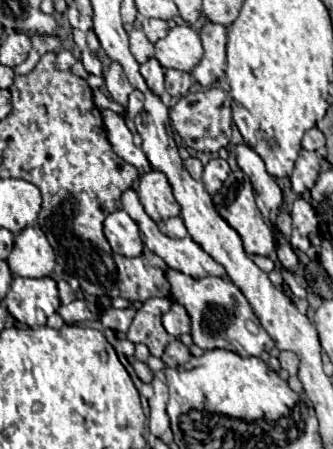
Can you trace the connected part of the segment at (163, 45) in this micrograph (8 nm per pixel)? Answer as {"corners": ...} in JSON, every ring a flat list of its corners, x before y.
{"corners":[[176,25,156,43,156,59,164,69,180,69,190,73,202,59,200,35,188,25]]}

